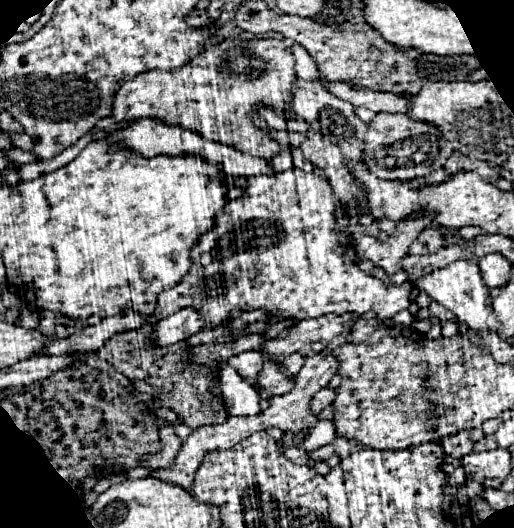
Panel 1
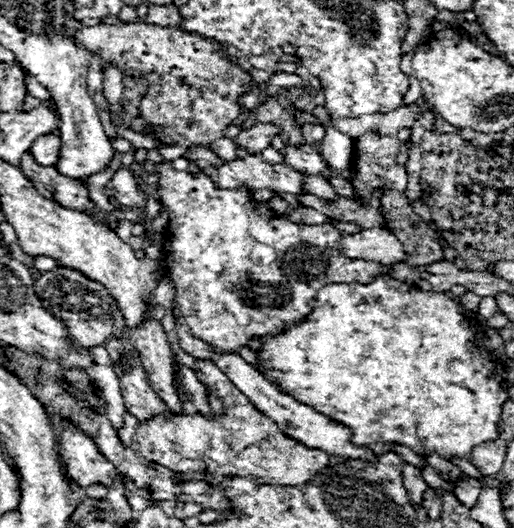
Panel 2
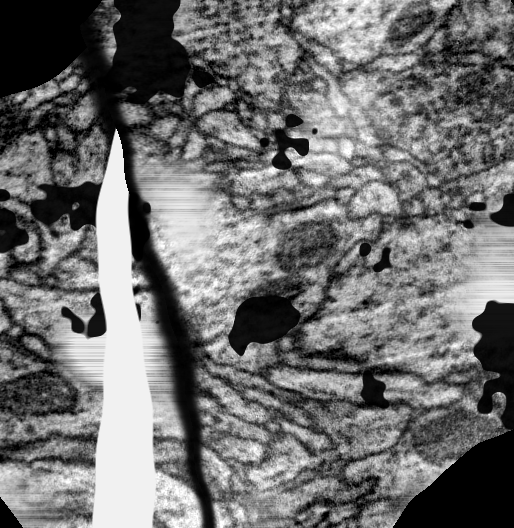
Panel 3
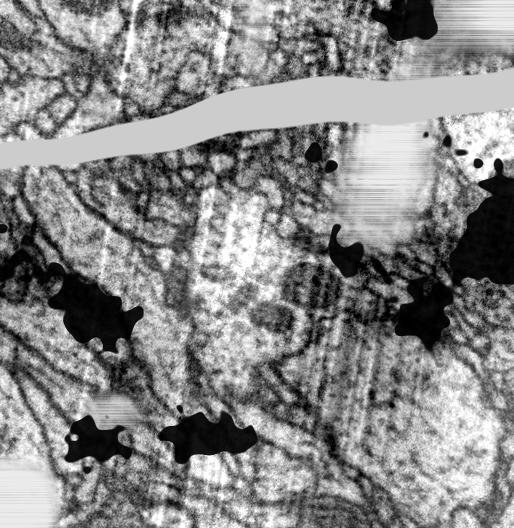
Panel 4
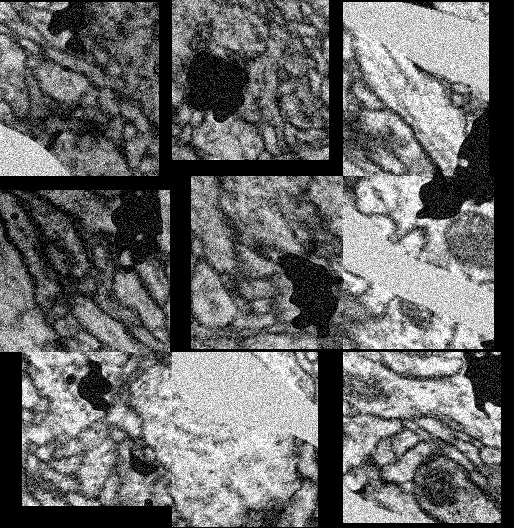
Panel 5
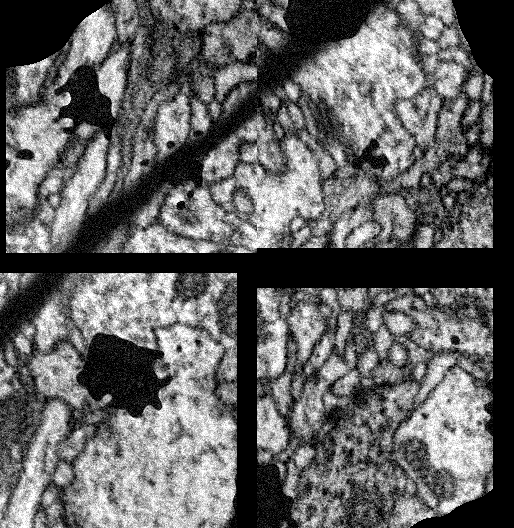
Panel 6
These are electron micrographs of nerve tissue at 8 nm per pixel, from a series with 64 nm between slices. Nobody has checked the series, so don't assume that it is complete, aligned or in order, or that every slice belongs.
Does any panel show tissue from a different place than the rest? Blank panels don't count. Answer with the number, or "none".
none

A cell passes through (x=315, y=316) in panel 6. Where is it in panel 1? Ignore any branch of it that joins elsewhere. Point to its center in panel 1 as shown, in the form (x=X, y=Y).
(x=308, y=337)

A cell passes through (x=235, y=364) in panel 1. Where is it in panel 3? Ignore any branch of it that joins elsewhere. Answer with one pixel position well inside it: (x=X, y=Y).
(x=314, y=179)

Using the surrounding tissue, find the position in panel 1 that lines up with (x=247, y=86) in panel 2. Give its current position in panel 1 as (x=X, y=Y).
(x=346, y=419)

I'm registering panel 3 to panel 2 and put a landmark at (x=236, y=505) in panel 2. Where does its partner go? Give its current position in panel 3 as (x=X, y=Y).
(x=348, y=493)

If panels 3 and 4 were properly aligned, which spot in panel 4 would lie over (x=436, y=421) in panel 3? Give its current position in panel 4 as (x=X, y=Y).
(x=323, y=503)

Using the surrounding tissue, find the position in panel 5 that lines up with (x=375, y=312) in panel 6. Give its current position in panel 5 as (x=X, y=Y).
(x=34, y=460)

